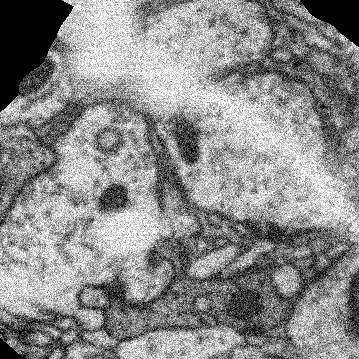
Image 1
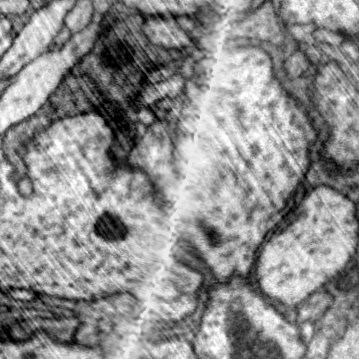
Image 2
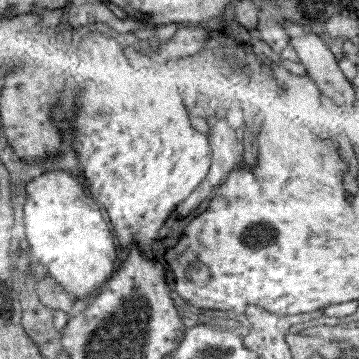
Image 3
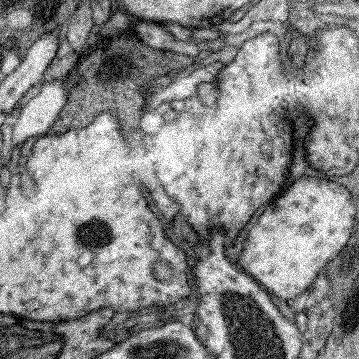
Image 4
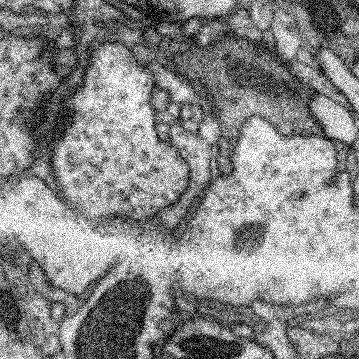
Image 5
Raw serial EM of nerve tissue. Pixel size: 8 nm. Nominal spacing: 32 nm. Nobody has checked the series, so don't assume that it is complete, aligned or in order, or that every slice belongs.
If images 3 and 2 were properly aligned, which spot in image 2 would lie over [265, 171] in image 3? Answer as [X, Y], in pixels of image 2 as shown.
[105, 163]

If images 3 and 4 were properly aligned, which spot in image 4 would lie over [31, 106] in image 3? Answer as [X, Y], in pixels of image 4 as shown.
[334, 114]

